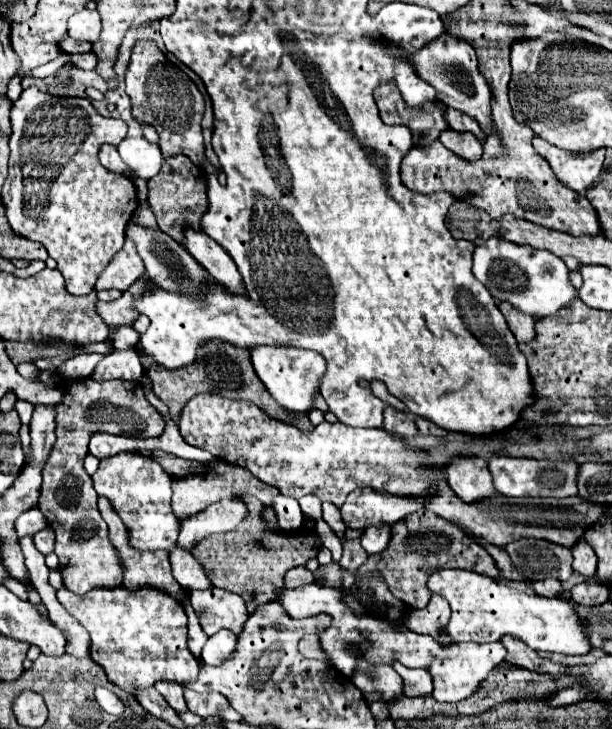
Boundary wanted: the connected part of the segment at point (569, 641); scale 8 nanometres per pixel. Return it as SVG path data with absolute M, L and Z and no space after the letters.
M441 569L433 573L427 581L427 589L449 601L451 619L441 633L449 635L455 643L493 643L499 641L503 635L513 635L531 649L565 655L585 655L591 651L589 637L587 631L581 627L579 615L565 601L547 599L539 595L525 595L511 587L497 585L485 575L465 569Z

